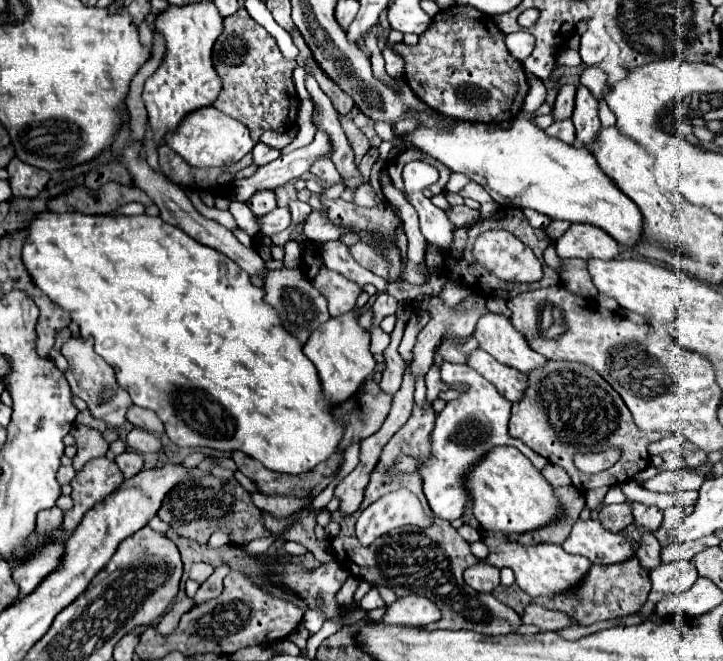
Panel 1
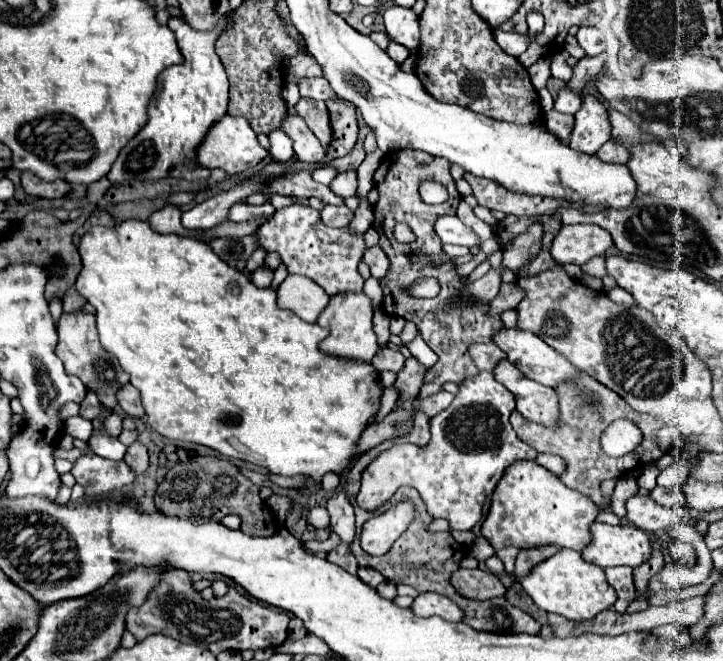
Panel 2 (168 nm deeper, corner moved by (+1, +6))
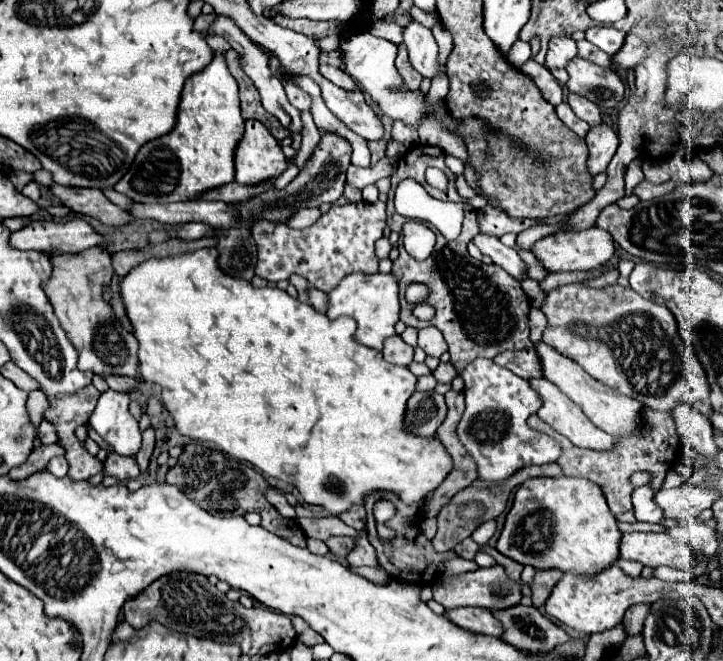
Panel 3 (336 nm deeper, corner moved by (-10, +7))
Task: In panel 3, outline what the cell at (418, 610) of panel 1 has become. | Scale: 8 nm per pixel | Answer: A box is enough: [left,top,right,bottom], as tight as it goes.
[445,607,503,637]

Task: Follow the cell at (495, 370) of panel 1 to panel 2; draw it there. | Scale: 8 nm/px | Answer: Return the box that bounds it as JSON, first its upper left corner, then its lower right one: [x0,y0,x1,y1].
[494,360,558,428]

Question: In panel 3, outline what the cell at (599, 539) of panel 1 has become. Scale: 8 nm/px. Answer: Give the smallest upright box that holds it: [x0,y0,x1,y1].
[619,533,697,569]

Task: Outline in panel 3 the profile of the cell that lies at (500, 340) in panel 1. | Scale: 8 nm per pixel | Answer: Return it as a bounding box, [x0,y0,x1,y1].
[535,341,641,437]

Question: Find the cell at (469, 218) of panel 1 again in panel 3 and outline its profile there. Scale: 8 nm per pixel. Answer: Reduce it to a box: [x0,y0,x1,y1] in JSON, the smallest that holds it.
[477,205,535,237]

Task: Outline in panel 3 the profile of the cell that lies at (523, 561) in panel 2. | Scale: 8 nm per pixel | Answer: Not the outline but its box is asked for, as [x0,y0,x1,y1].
[531,569,563,607]

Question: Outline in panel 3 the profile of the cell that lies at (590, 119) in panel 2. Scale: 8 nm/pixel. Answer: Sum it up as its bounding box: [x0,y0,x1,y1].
[585,123,619,175]

